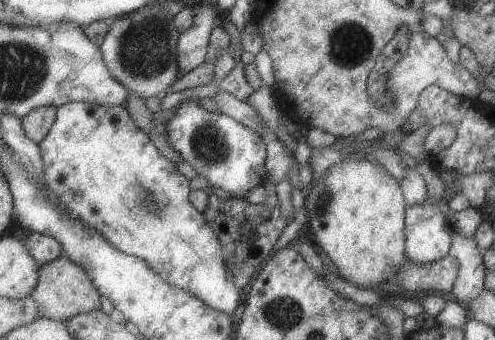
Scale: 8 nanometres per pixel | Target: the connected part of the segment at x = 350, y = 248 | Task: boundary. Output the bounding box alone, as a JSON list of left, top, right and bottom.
[302,156,406,290]

